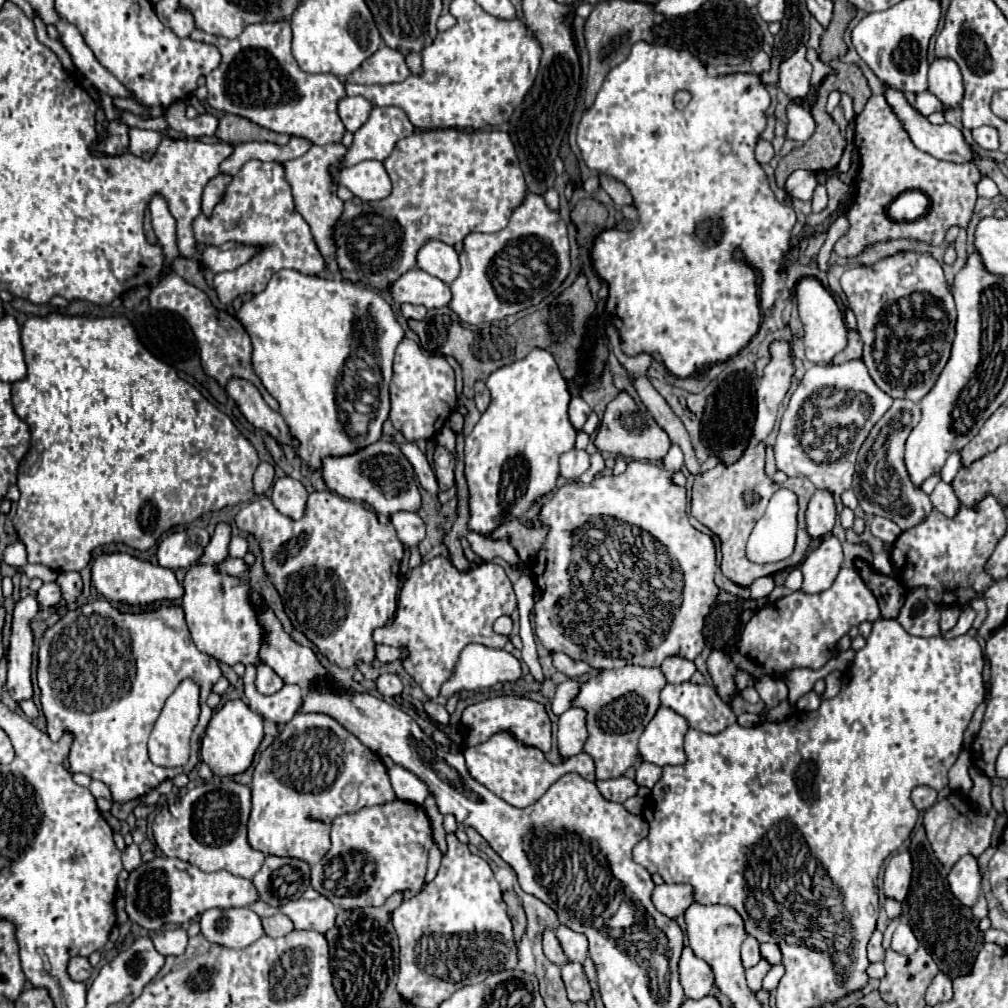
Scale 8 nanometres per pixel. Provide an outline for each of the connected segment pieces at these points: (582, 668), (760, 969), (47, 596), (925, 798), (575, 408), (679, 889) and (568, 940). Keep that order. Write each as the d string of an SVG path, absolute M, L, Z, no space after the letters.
M552 653L552 663L554 663L554 667L556 667L560 673L564 673L564 675L570 677L570 679L580 677L580 675L586 675L586 673L592 671L586 663L574 661L574 659L570 659L566 653Z
M760 959L758 965L750 967L748 971L745 971L746 981L748 981L748 987L752 987L752 993L756 993L762 985L762 979L766 977L766 973L772 969L772 965L766 961L766 959Z
M44 583L40 589L38 589L38 593L36 593L36 599L38 599L38 603L44 607L52 607L52 605L56 605L56 603L60 603L60 599L62 599L62 593L60 593L60 585L58 583Z
M916 787L916 789L912 791L912 801L914 801L914 807L916 807L918 811L924 811L924 809L928 809L928 807L934 805L934 801L936 801L936 791L934 791L932 787Z
M572 397L572 401L570 401L570 421L578 431L584 427L590 411L592 409L588 407L588 403L582 397Z
M660 885L652 893L656 909L670 919L684 915L684 911L694 903L694 889L690 885Z
M560 925L556 929L556 937L558 937L568 961L582 963L588 957L588 939L584 935L568 929L566 925Z

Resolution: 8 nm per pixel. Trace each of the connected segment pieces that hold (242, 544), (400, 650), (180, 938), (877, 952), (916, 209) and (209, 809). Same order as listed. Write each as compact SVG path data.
M234 537L230 543L230 557L244 557L248 551L248 541L244 537Z
M376 645L376 659L380 663L390 663L390 661L402 661L408 657L406 647L388 647L388 645Z
M166 929L166 931L160 931L152 941L154 941L156 951L162 953L164 957L182 955L186 951L188 935L184 929Z
M874 931L872 939L868 941L868 961L876 963L884 959L884 949L882 949L882 933Z
M906 191L888 205L888 217L894 221L918 219L928 209L928 197L922 191Z
M212 777L182 795L178 803L166 805L156 815L152 833L158 849L166 857L178 857L202 871L226 869L236 877L252 879L260 871L266 855L248 843L248 817L250 787L230 777Z

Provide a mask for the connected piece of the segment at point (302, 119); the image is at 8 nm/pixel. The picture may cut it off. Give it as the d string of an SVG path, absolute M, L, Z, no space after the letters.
M290 23L248 25L236 39L216 37L194 29L190 39L212 43L222 53L222 63L206 77L208 103L216 111L250 119L276 133L286 133L312 141L314 145L340 143L346 127L338 115L338 103L346 91L336 75L304 73L292 55Z

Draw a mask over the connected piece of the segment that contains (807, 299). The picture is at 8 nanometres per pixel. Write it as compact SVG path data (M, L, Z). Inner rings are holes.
M804 277L796 285L796 301L798 301L800 321L804 325L806 359L812 363L830 363L832 357L846 347L846 323L836 299L818 279Z

